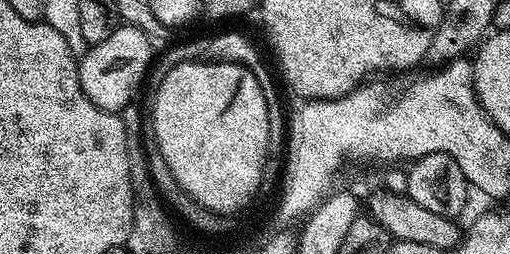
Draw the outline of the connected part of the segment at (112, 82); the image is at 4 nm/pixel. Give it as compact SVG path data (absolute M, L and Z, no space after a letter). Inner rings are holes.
M121 23L98 45L90 45L80 58L77 74L81 80L81 89L87 99L108 113L120 114L121 108L132 99L149 69L149 60L153 57L153 49L149 46L150 34L137 26Z

